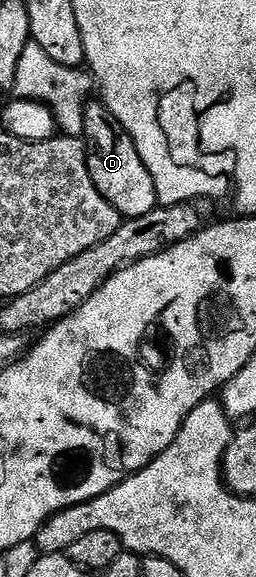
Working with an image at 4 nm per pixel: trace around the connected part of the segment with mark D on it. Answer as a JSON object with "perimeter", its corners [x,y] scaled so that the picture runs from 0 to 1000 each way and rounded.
{"perimeter":[[[383,172],[348,173],[324,199],[324,243],[336,246],[336,288],[375,328],[465,371],[508,381],[613,360],[617,340],[590,298],[563,288],[516,237],[434,192]]]}

